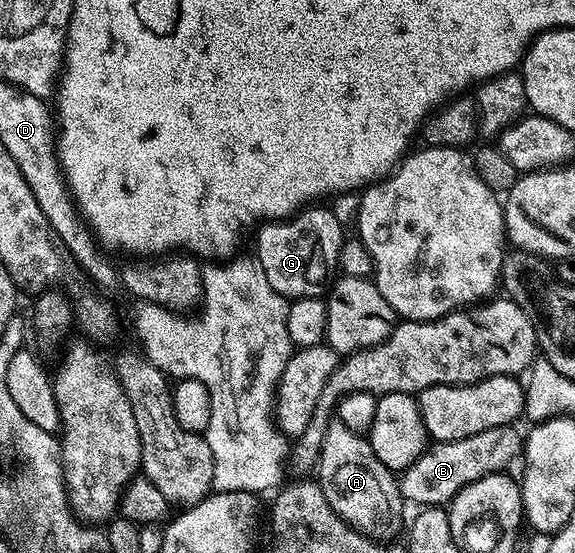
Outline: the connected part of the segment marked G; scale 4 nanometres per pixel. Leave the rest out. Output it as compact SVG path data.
M323 204L308 205L290 218L264 221L260 225L263 227L255 234L254 257L259 259L261 268L265 268L269 284L273 284L273 289L288 300L326 295L338 264L345 226L333 216L330 208L319 205Z

